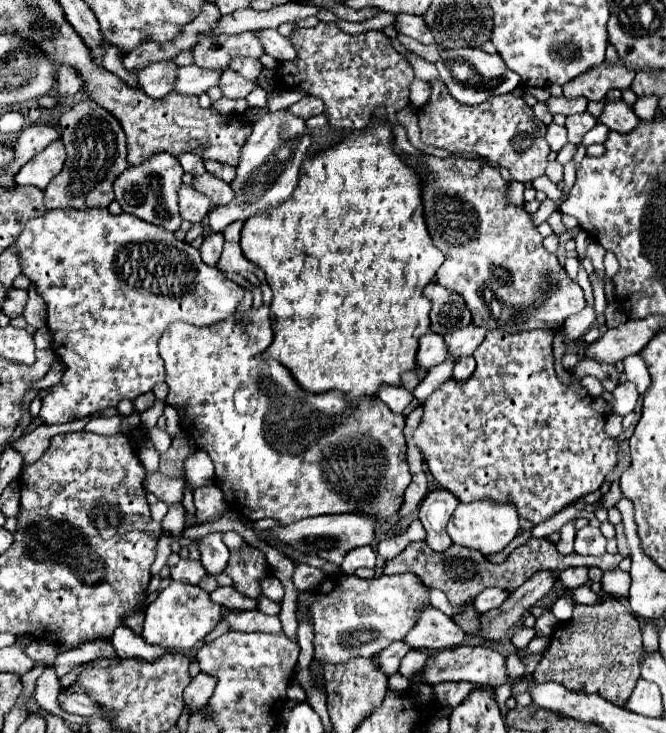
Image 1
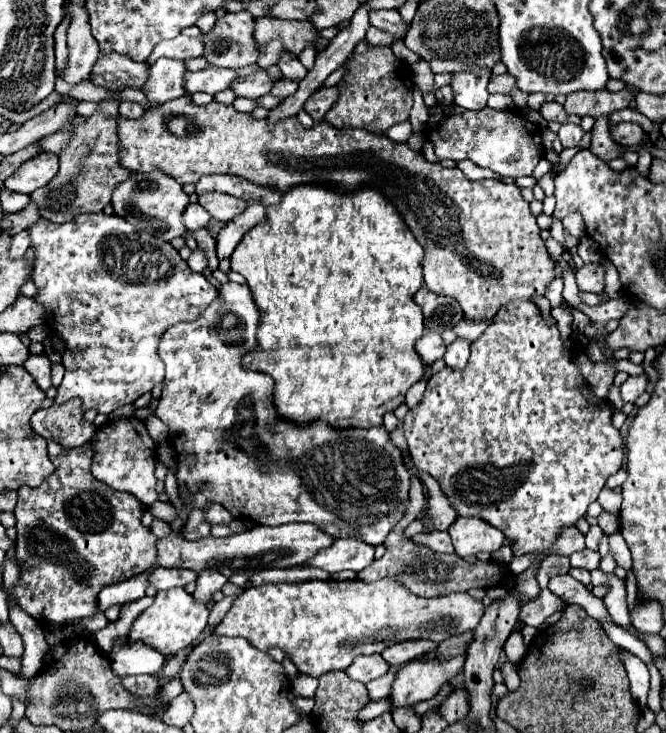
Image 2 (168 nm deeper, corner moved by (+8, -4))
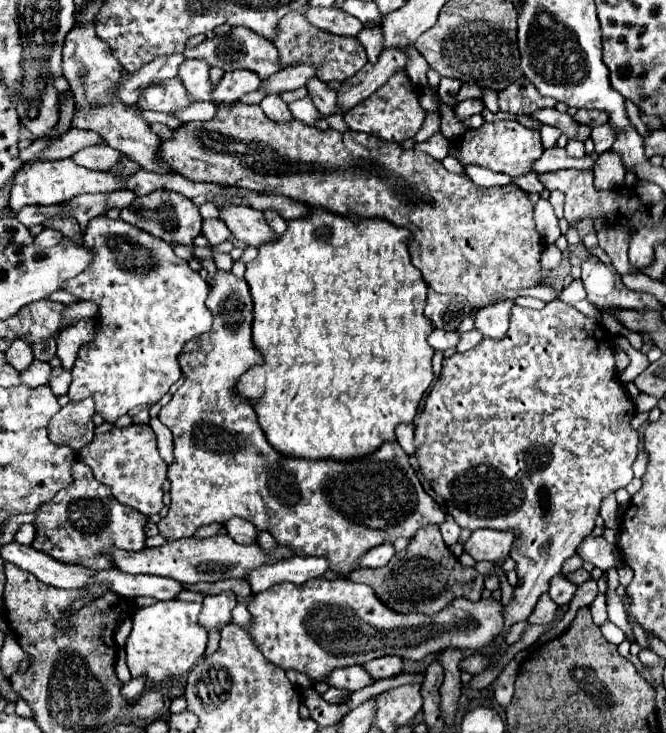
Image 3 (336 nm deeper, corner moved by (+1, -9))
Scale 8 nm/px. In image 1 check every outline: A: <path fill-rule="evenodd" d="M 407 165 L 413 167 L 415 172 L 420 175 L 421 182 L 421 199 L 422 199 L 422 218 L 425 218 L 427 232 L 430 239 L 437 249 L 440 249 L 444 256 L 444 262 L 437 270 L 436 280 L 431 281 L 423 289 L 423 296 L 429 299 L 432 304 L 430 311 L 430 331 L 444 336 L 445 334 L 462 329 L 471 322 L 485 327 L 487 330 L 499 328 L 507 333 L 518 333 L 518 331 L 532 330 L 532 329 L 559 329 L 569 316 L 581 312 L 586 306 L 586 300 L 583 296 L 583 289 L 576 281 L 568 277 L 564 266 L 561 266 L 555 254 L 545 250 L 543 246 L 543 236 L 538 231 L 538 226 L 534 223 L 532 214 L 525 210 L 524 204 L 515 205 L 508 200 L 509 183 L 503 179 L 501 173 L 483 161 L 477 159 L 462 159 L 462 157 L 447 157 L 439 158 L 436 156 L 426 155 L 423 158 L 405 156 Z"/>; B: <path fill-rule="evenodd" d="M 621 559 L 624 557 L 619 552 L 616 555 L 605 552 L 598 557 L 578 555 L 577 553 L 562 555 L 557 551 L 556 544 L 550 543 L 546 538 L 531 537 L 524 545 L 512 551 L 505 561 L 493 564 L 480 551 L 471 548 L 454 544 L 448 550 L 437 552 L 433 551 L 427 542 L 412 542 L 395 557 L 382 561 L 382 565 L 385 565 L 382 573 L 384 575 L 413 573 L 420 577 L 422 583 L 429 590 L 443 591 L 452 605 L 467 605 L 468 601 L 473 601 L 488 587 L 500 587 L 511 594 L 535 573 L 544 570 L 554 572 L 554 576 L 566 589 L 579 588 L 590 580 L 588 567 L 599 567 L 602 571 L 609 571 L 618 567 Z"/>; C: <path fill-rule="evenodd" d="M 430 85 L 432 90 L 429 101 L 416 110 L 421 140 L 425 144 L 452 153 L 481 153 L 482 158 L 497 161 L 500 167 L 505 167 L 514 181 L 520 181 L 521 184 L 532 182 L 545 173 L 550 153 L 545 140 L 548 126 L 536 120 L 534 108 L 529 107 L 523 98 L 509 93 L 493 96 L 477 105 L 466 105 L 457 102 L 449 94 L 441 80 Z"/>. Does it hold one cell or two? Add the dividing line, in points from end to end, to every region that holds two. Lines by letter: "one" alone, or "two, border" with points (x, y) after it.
A: two, border (435, 281), (460, 296), (470, 312), (472, 321)
B: two, border (587, 567), (585, 565), (568, 566), (557, 577)
C: one

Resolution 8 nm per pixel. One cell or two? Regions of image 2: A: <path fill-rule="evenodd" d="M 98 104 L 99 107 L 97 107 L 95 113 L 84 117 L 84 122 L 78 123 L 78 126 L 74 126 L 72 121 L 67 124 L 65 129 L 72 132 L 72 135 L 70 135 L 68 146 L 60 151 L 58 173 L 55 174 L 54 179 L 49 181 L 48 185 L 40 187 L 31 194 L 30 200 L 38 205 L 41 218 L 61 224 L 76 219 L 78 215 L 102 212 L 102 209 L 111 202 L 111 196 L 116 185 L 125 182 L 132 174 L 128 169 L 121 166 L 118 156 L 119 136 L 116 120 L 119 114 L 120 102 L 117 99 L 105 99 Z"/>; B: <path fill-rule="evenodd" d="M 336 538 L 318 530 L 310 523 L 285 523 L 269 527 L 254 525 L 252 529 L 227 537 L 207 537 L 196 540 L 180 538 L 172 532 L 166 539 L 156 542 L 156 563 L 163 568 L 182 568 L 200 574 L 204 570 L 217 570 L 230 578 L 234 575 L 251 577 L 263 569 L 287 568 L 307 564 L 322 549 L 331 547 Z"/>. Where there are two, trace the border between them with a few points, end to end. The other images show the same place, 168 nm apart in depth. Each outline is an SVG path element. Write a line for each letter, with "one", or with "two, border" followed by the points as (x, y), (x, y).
A: one
B: one

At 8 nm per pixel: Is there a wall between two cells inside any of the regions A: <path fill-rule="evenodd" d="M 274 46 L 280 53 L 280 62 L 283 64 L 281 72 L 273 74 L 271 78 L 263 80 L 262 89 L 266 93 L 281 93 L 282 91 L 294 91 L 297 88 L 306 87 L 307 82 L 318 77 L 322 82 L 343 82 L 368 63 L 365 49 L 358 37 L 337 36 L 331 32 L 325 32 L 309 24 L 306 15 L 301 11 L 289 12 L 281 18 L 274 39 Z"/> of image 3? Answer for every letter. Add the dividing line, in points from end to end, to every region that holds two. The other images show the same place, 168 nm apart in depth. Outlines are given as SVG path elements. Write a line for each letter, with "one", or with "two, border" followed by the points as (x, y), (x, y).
A: two, border (283, 67), (301, 62), (309, 63), (315, 68), (317, 76)

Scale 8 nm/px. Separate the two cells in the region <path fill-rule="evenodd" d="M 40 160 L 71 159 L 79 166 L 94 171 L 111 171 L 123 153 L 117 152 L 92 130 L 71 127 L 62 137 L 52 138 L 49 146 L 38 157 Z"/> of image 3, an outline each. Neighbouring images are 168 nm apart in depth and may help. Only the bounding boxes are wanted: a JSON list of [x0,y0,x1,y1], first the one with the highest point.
[[39,127,106,160],[71,143,123,172]]

